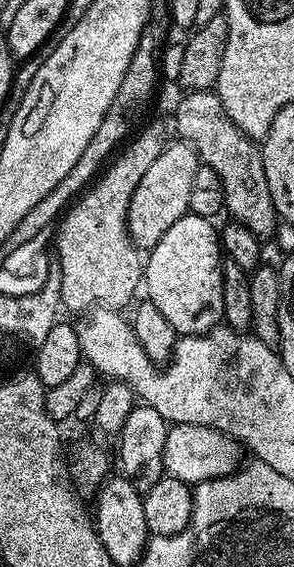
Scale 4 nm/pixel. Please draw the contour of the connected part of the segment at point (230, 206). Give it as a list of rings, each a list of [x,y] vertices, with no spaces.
[[[187,91],[184,99],[175,107],[175,127],[179,130],[178,138],[186,141],[194,147],[199,154],[202,166],[213,169],[221,177],[221,185],[225,189],[225,201],[223,202],[226,214],[234,222],[247,226],[258,237],[274,236],[277,230],[277,216],[273,197],[269,197],[269,181],[265,181],[265,165],[263,164],[263,153],[260,144],[250,139],[225,113],[225,105],[221,105],[218,94],[210,91]]]

